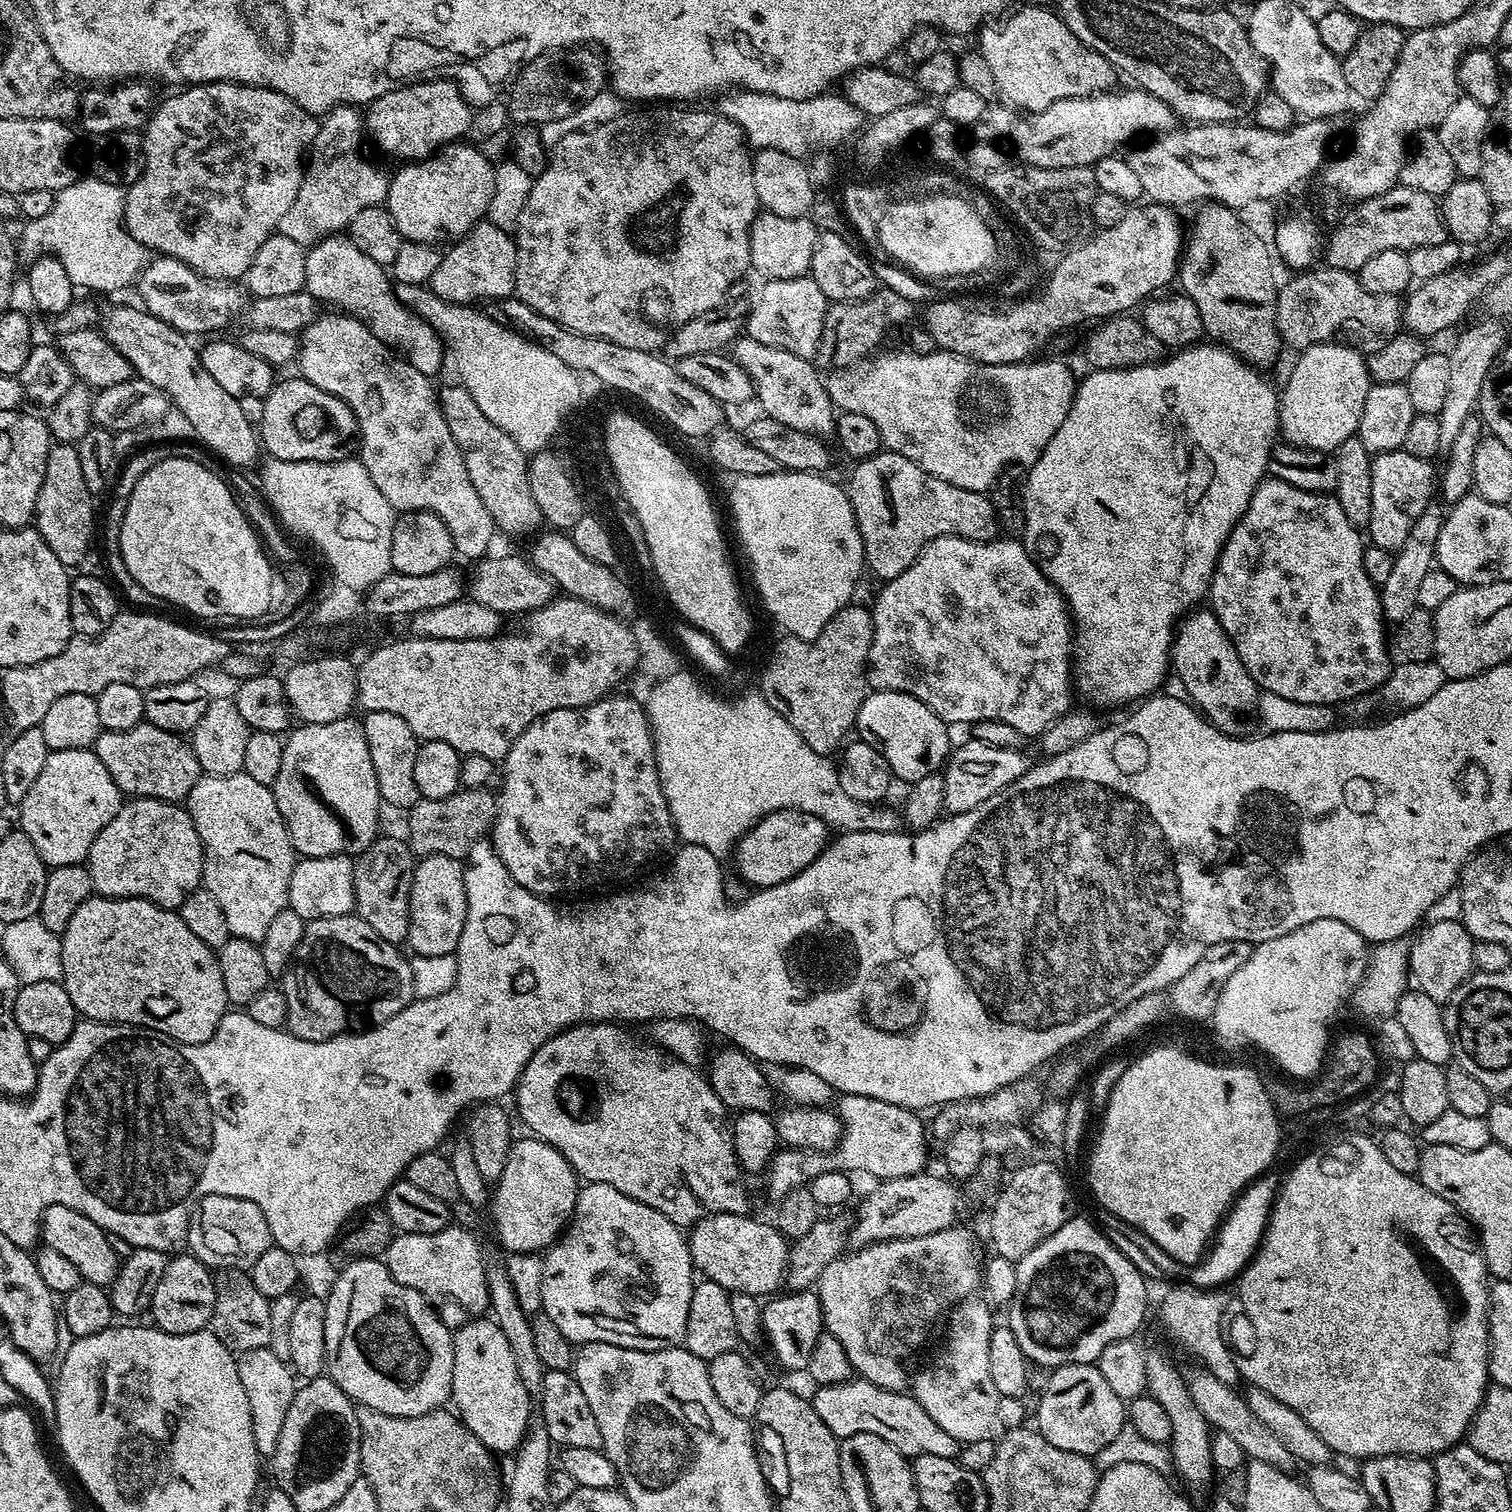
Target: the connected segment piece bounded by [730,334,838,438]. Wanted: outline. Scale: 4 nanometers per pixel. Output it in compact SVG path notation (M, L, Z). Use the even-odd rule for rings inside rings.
M747 334L732 341L730 355L738 362L738 366L742 366L742 370L746 370L746 374L750 374L752 384L756 387L755 399L760 400L764 407L761 408L763 415L782 422L782 426L790 426L821 438L831 437L835 433L837 409L828 397L822 376L820 380L821 373L817 365L809 357L790 354L790 350L782 350L778 346L754 342L754 338Z

